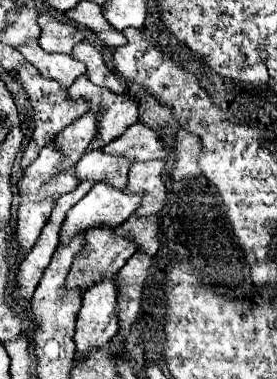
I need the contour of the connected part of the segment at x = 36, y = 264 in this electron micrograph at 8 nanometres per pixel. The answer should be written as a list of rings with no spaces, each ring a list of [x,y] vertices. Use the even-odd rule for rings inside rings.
[[[83,181],[77,189],[73,189],[71,193],[65,193],[57,199],[55,209],[47,221],[47,225],[43,227],[37,243],[33,245],[33,249],[27,253],[25,261],[19,267],[19,275],[17,275],[17,301],[21,301],[21,305],[29,303],[33,297],[33,291],[37,287],[37,281],[41,279],[41,273],[45,269],[45,265],[49,265],[51,255],[55,253],[57,245],[59,245],[59,231],[63,225],[63,219],[67,215],[67,211],[79,203],[95,185],[95,181]]]

